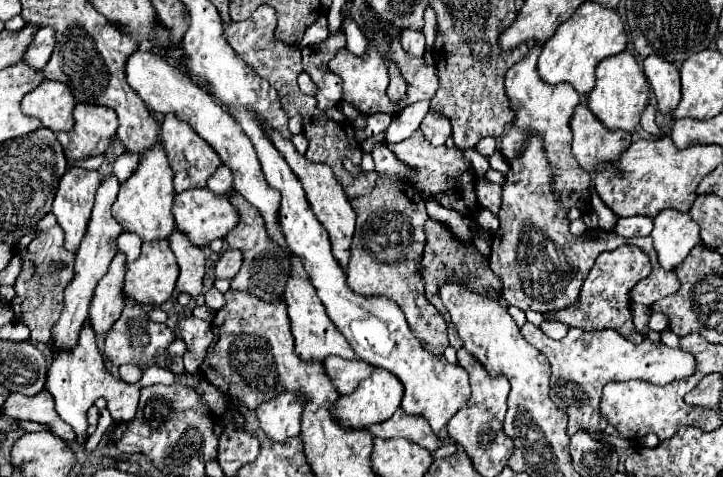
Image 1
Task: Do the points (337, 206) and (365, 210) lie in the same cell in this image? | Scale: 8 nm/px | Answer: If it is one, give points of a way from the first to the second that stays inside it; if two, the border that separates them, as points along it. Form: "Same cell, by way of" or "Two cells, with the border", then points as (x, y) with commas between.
Two cells, with the border (346, 274), (348, 263), (350, 262), (351, 257), (351, 244), (355, 233), (355, 211), (352, 209), (349, 200)

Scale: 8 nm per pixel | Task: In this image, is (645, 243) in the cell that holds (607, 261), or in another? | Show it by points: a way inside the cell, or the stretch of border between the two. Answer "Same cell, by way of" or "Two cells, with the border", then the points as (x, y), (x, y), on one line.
Two cells, with the border (631, 304), (629, 298), (630, 291), (652, 272), (652, 264), (646, 252), (636, 246), (635, 243), (632, 243)

